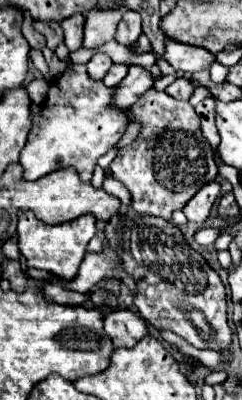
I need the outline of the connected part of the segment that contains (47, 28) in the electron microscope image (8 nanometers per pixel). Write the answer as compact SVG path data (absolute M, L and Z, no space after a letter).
M33 23L33 27L45 35L47 39L47 47L51 51L55 51L55 47L63 41L63 29L59 23Z

